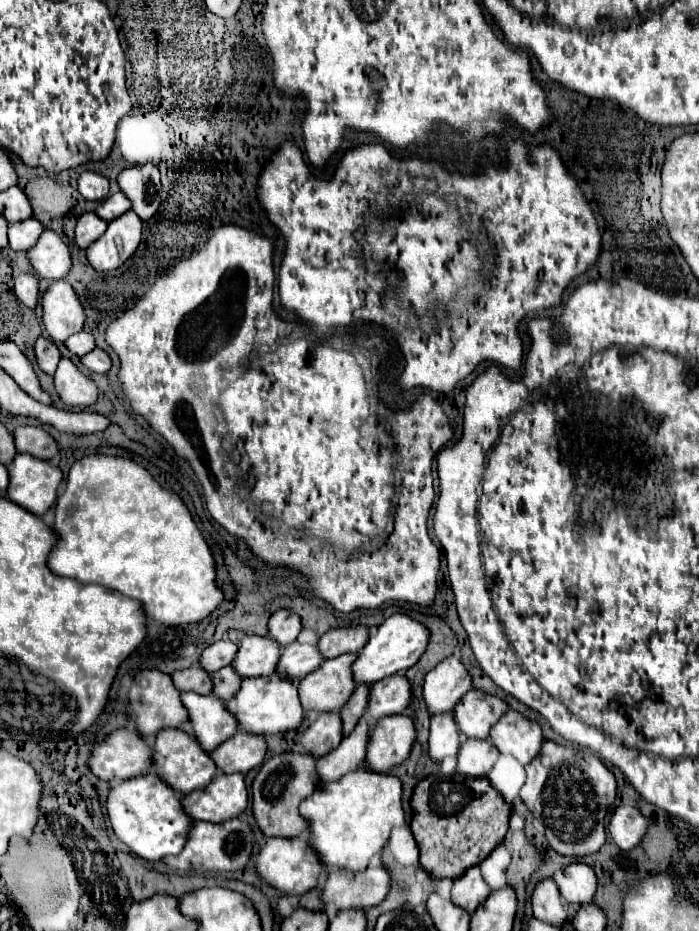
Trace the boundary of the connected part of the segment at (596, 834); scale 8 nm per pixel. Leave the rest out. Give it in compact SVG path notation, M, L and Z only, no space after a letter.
M546 740L540 756L526 766L526 782L520 788L524 804L546 828L548 844L564 856L598 852L606 842L604 820L616 800L616 776L598 756Z

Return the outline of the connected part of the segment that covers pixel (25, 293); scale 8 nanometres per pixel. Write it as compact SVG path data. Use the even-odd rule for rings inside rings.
M20 274L16 278L16 296L20 302L24 302L30 310L36 308L38 304L38 276L36 274Z

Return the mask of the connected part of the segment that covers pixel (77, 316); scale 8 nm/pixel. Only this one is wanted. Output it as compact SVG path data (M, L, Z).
M56 280L42 296L44 326L52 340L66 342L68 336L76 334L84 326L84 306L68 282Z

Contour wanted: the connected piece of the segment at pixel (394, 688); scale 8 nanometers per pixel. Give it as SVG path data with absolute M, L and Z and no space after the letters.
M404 674L388 676L388 678L372 684L368 714L374 720L380 720L380 718L392 716L392 714L400 714L410 704L410 696L412 696L410 680Z

